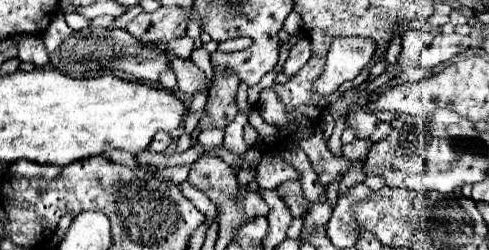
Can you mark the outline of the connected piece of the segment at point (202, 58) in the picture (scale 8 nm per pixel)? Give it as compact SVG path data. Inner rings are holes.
M201 47L197 50L194 50L190 56L190 59L198 65L198 67L204 71L206 78L208 79L208 87L210 88L212 86L212 75L213 75L213 69L211 65L210 60L210 54L204 49L204 47Z

